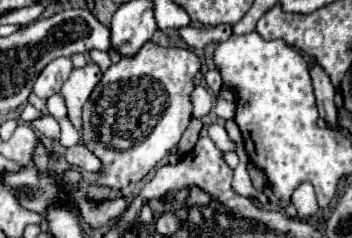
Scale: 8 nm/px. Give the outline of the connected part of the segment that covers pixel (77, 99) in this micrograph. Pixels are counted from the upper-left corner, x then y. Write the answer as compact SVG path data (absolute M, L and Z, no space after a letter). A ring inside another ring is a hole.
M87 63L81 69L73 69L69 79L63 83L61 95L69 109L69 121L75 129L81 129L81 107L89 99L93 87L99 83L101 69L95 63Z

